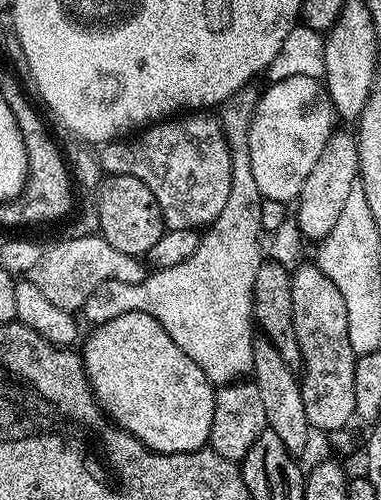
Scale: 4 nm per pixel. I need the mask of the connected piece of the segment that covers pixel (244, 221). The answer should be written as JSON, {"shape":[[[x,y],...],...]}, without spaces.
{"shape":[[[252,84],[243,86],[219,107],[220,127],[224,129],[232,161],[230,196],[201,237],[198,252],[183,264],[174,264],[174,268],[149,273],[138,284],[122,284],[122,280],[113,278],[106,284],[98,284],[82,307],[82,314],[92,324],[109,322],[135,310],[154,316],[154,320],[166,328],[170,340],[202,368],[216,388],[237,381],[252,369],[252,285],[262,261],[259,208],[265,199],[250,168],[250,128],[261,95],[254,87]]]}

